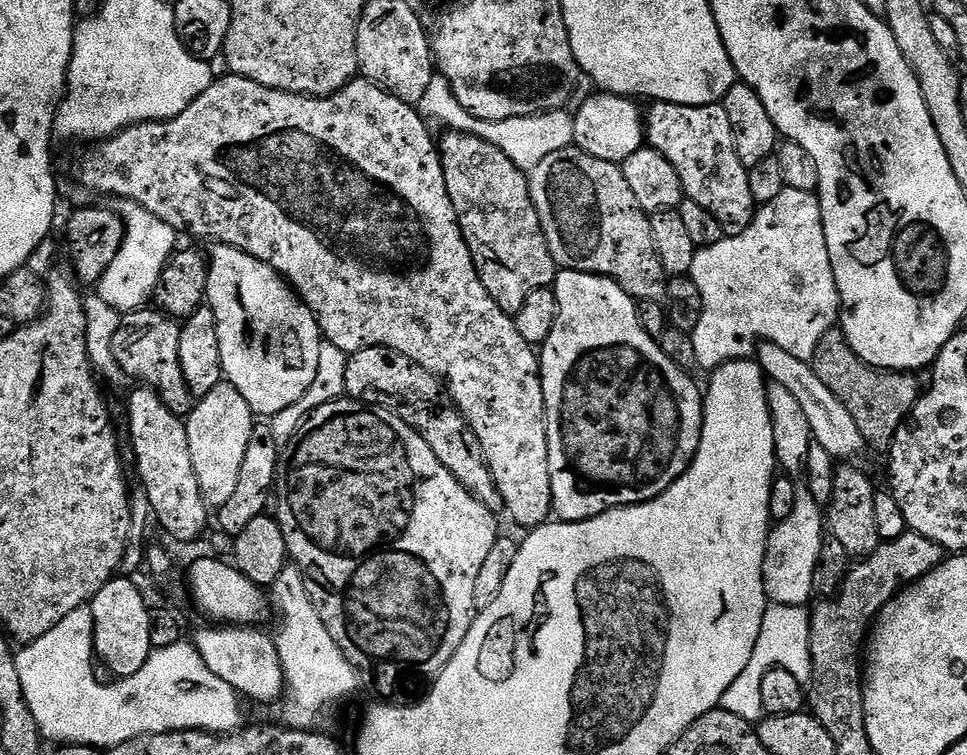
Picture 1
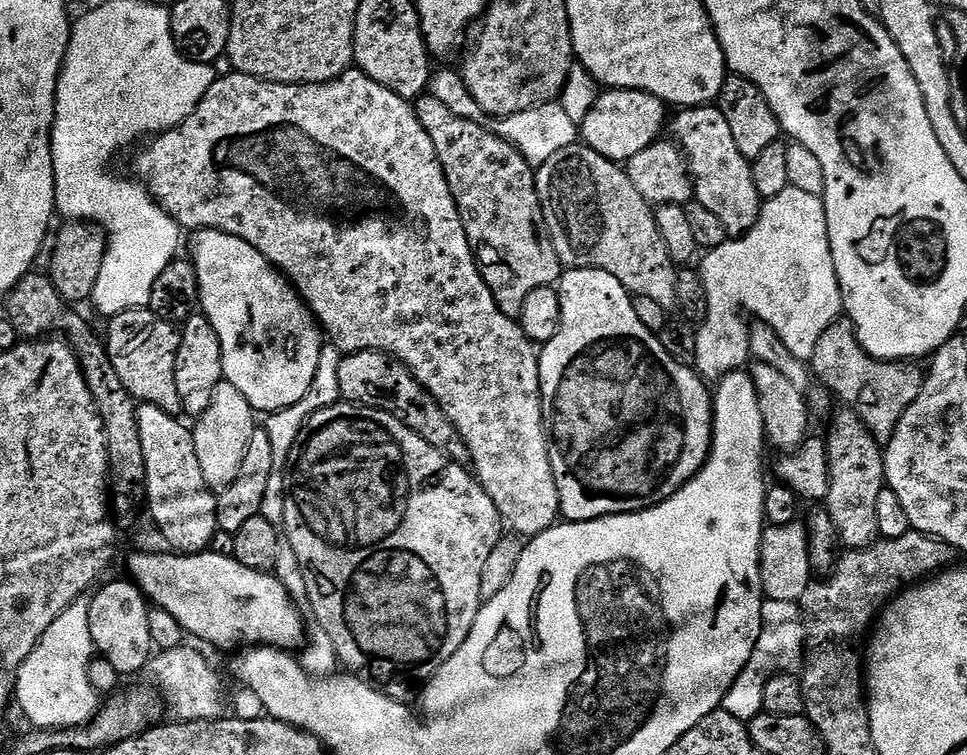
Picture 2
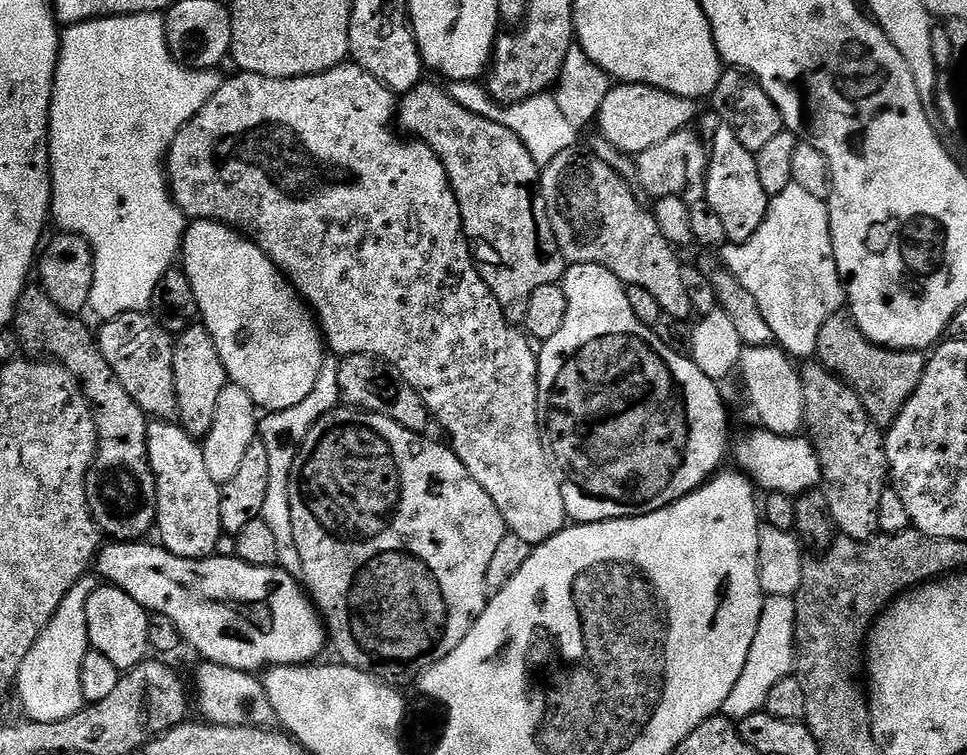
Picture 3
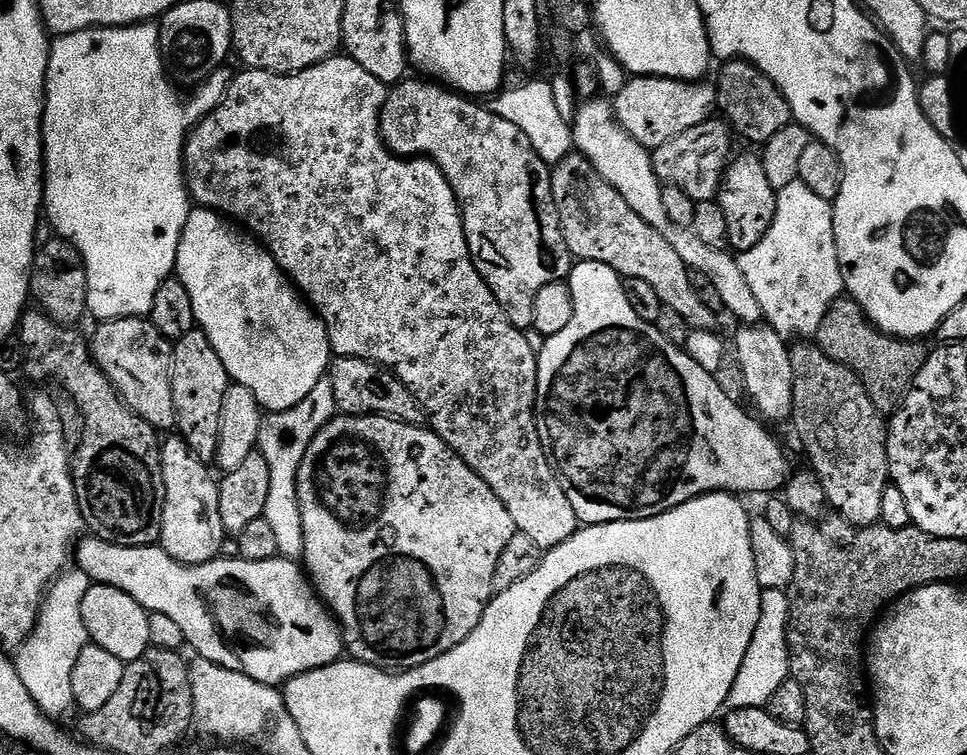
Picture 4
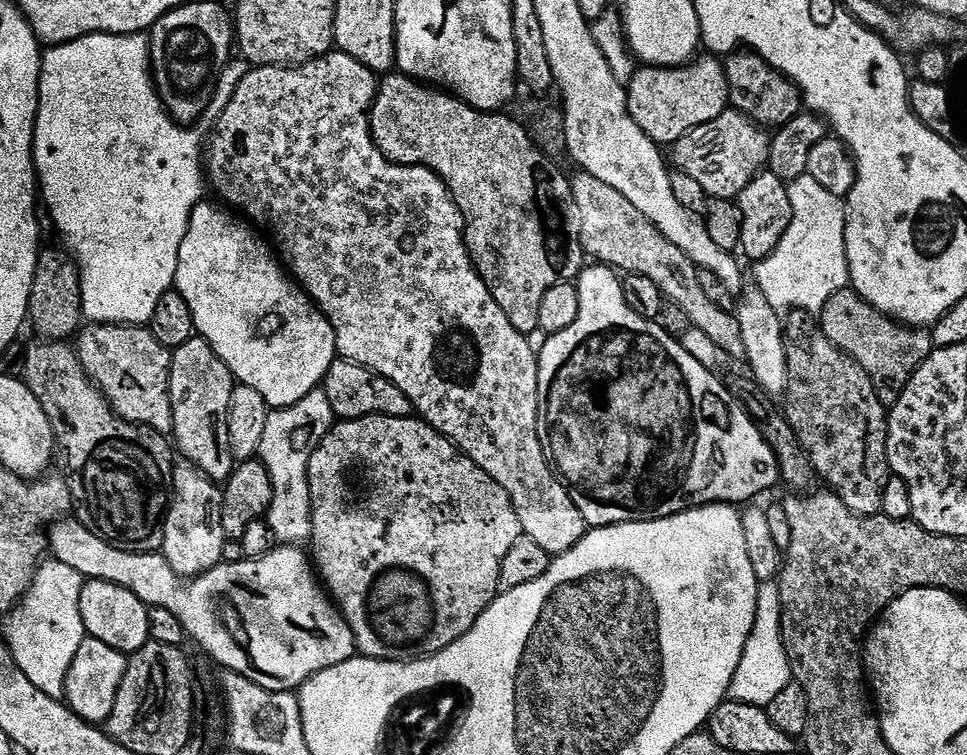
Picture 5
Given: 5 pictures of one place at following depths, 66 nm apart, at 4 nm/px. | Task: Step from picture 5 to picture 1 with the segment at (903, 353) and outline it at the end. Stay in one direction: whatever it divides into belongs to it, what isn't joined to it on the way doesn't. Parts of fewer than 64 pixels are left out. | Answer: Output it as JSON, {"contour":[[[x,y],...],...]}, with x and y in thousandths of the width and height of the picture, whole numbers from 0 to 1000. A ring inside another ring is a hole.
{"contour":[[[868,433],[850,442],[850,453],[846,453],[846,464],[842,464],[838,478],[842,495],[850,501],[850,506],[879,543],[879,554],[883,554],[887,571],[891,574],[895,589],[906,599],[917,600],[922,591],[923,580],[934,564],[943,540],[951,530],[953,509],[941,493],[920,493],[917,487],[905,487],[896,481],[875,453]]]}

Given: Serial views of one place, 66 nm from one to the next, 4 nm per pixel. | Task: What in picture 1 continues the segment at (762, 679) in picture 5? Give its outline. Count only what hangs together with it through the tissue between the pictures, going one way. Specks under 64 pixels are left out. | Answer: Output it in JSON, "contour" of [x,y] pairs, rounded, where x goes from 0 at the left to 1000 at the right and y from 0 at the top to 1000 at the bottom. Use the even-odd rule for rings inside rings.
{"contour":[[[795,799],[792,813],[788,819],[788,840],[784,840],[784,856],[780,856],[780,866],[776,866],[776,878],[763,898],[759,898],[759,909],[747,919],[744,936],[749,938],[762,951],[767,951],[779,962],[790,952],[792,944],[788,935],[788,898],[796,887],[808,885],[817,887],[825,903],[832,909],[840,905],[840,873],[838,872],[838,811],[832,801],[813,803]]]}

